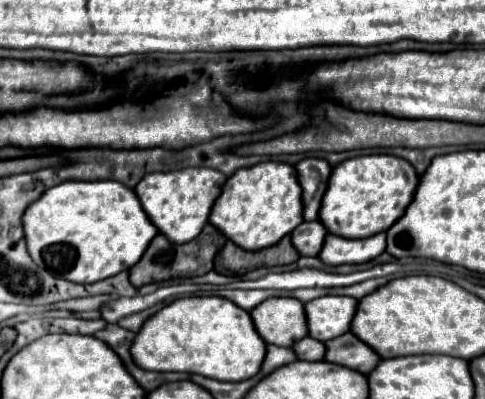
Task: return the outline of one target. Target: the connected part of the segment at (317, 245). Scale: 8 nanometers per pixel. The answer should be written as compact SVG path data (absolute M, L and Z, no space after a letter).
M303 222L293 230L293 246L297 246L301 256L317 256L323 248L327 228L321 222Z

